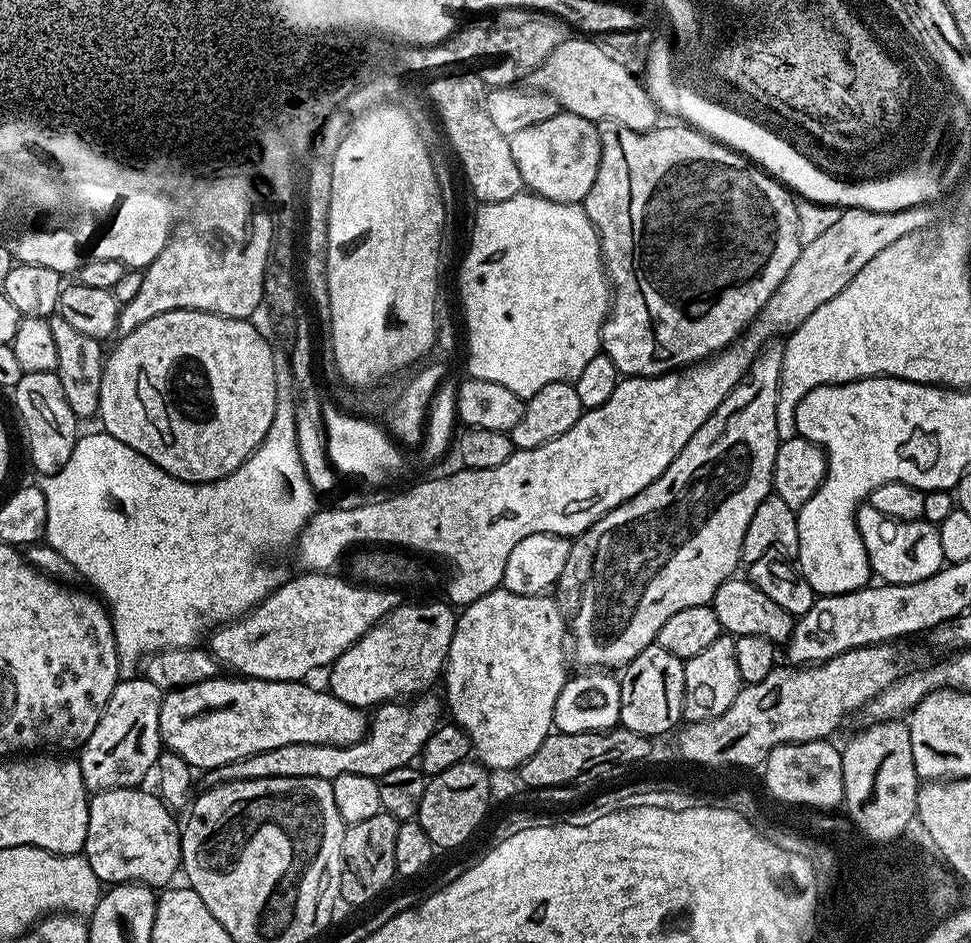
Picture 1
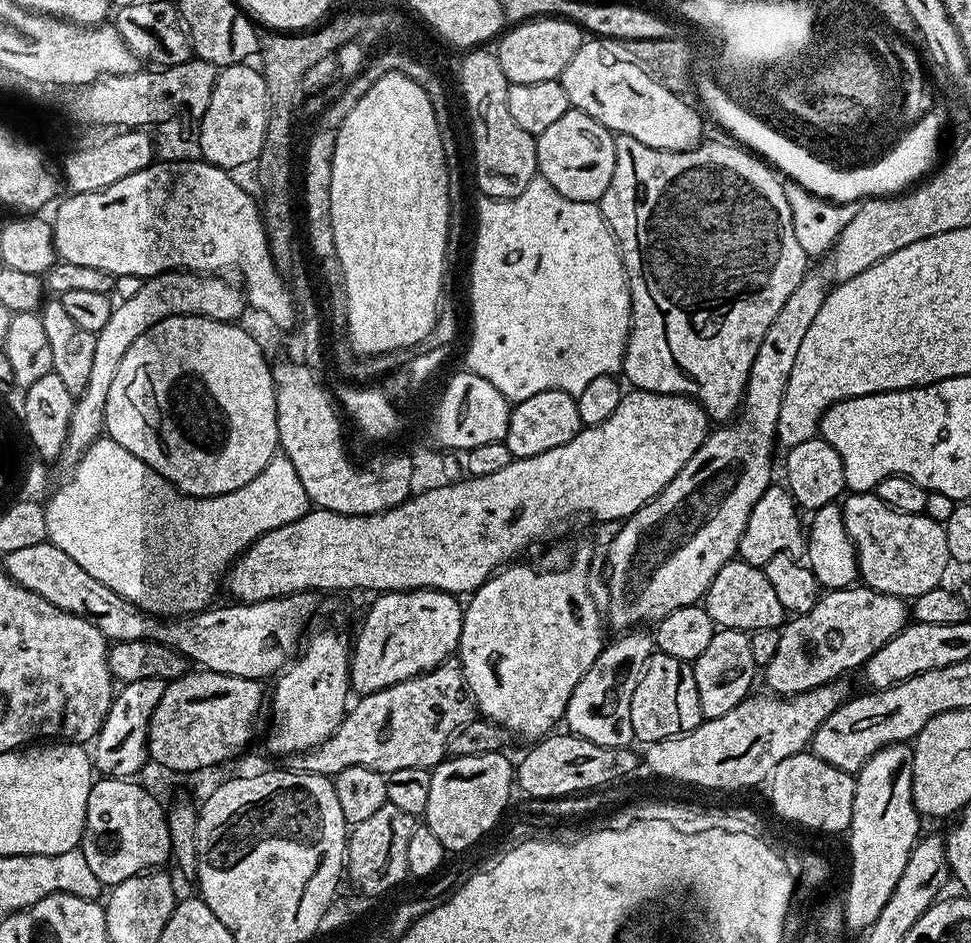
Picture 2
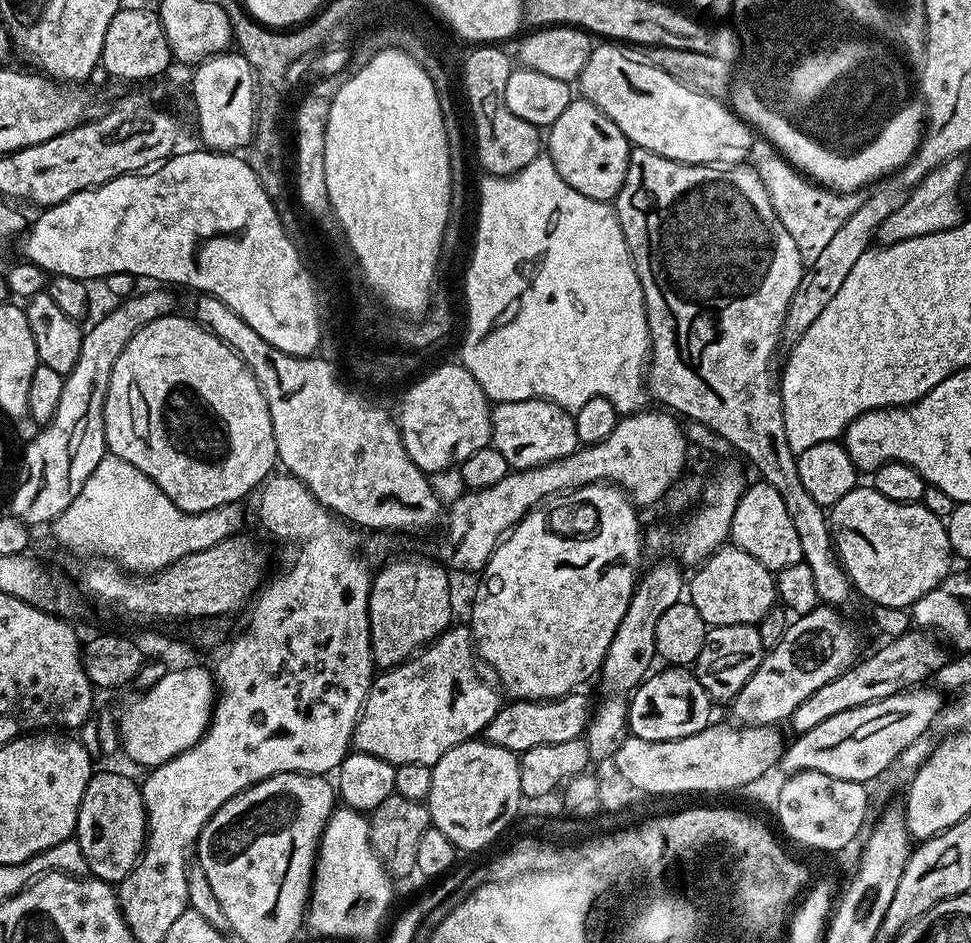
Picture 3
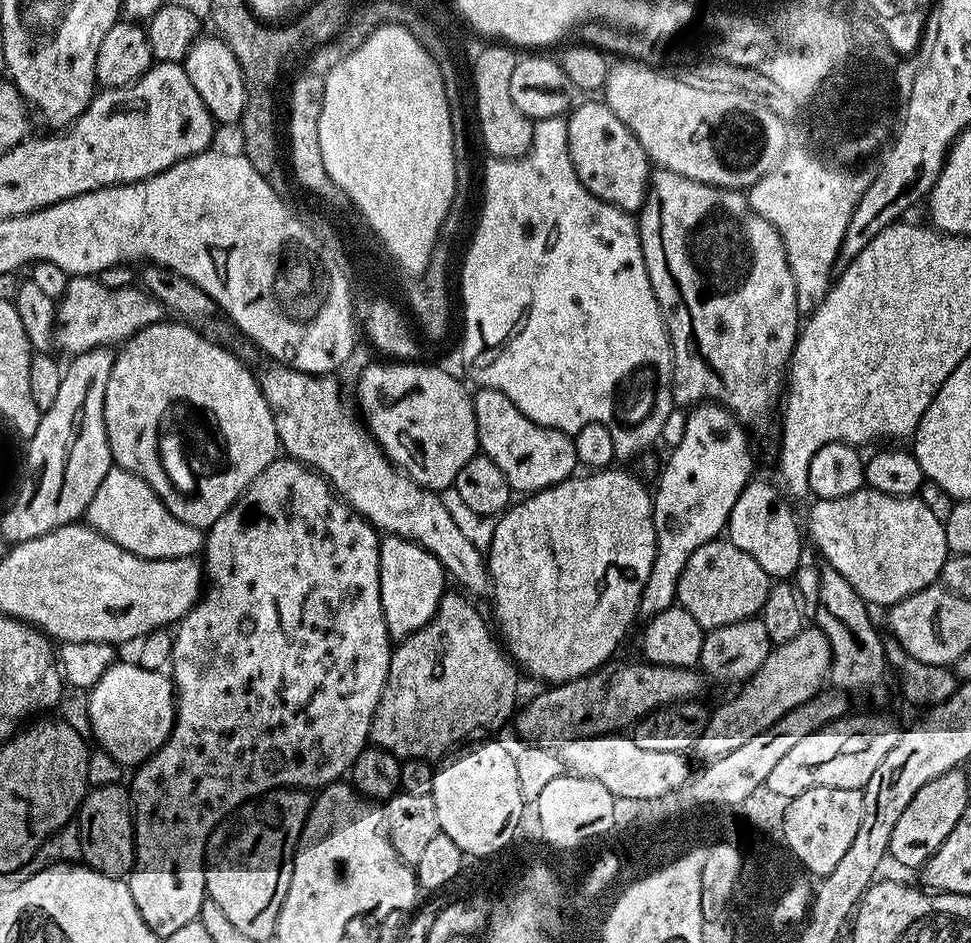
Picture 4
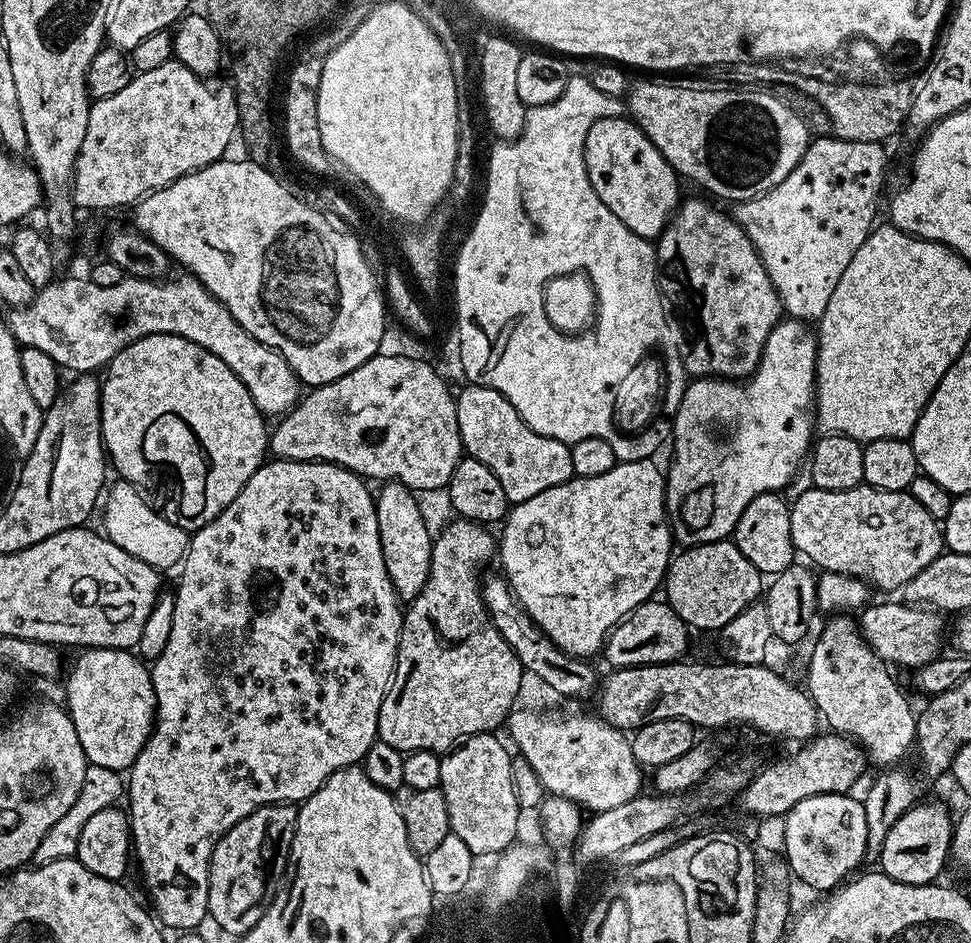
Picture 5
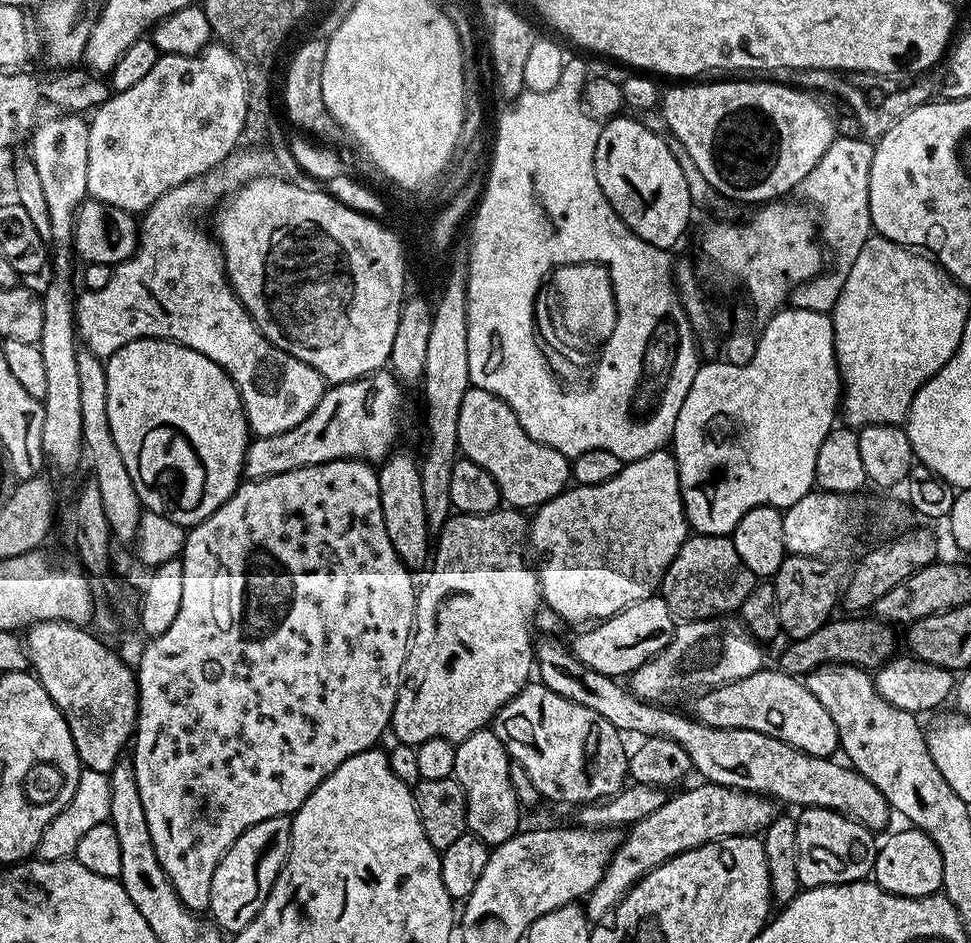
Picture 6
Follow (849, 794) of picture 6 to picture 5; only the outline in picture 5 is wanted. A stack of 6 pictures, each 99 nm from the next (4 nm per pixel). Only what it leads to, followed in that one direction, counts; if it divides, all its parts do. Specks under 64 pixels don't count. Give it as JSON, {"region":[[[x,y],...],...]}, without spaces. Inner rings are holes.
{"region":[[[503,575],[484,576],[480,585],[480,593],[484,598],[484,605],[488,607],[488,616],[494,622],[494,626],[502,638],[514,650],[518,662],[524,668],[529,677],[537,676],[546,687],[560,696],[588,696],[597,691],[598,676],[591,668],[587,659],[572,656],[566,650],[562,650],[553,642],[545,632],[532,620],[532,615],[524,607],[516,603],[512,594],[512,587]]]}

